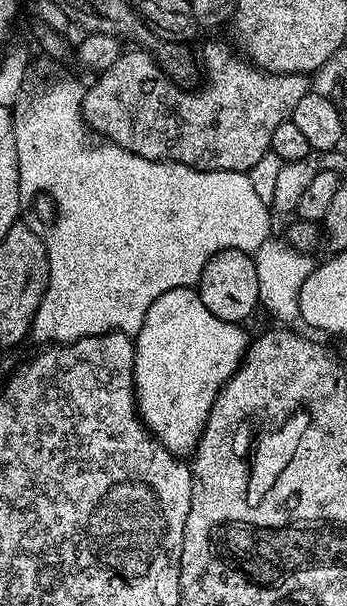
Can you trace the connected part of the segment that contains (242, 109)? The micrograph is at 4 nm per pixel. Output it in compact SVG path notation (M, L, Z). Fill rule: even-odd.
M230 41L227 42L207 42L203 46L203 60L201 56L201 66L204 71L205 69L207 69L207 78L209 81L211 81L211 86L205 87L204 90L195 90L196 88L184 88L182 85L176 85L174 82L171 81L170 78L167 77L167 75L163 73L163 70L161 69L161 67L158 66L151 54L146 52L144 49L128 49L126 52L123 53L122 56L119 57L119 59L117 60L117 64L113 64L109 67L108 70L102 71L102 73L100 73L98 77L96 77L99 79L97 79L96 82L92 84L92 86L88 85L86 89L84 89L83 119L85 119L87 125L91 127L92 131L94 131L94 133L98 135L100 139L106 140L108 142L113 142L115 143L115 145L120 146L121 148L125 148L129 152L133 152L134 154L136 154L137 156L141 156L145 160L157 160L158 162L180 162L181 164L185 164L186 166L193 167L195 170L224 170L225 172L237 172L238 170L244 172L254 171L254 166L257 165L263 157L268 157L269 151L271 149L271 141L273 140L273 131L276 130L277 124L288 121L288 119L290 119L291 113L293 112L293 108L297 108L297 100L301 100L301 96L305 96L307 93L309 93L309 86L307 86L309 78L308 75L305 74L270 74L268 70L261 70L259 69L259 67L254 66L253 63L248 62L242 54L237 52L236 47L232 45Z

